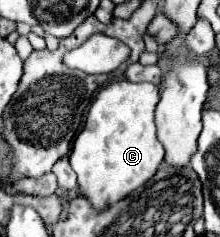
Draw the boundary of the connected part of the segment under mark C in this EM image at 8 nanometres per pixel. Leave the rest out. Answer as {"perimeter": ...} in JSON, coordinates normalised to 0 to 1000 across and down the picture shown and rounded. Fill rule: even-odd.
{"perimeter":[[[582,338],[509,346],[445,380],[409,447],[382,549],[336,591],[318,700],[355,743],[364,819],[445,895],[564,844],[600,802],[655,785],[718,717],[745,624],[709,582],[700,456],[727,380],[700,354],[609,354]]]}

